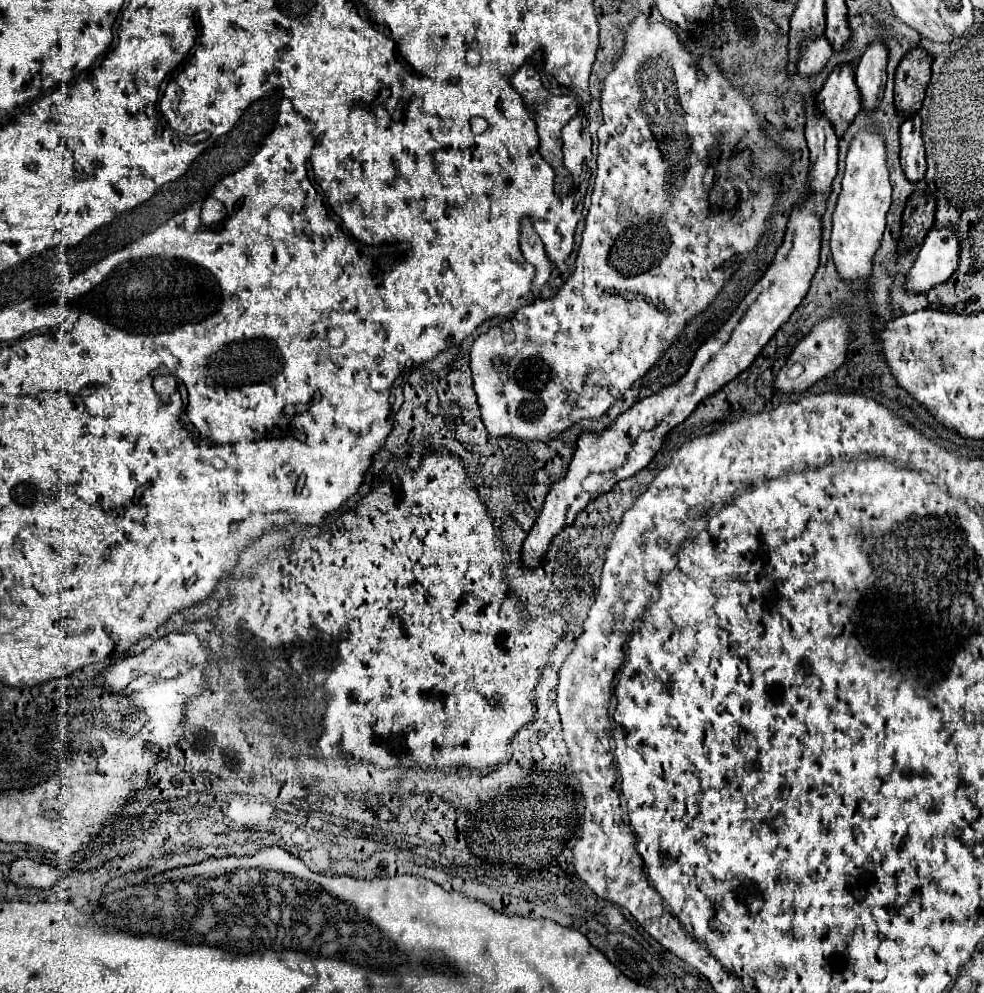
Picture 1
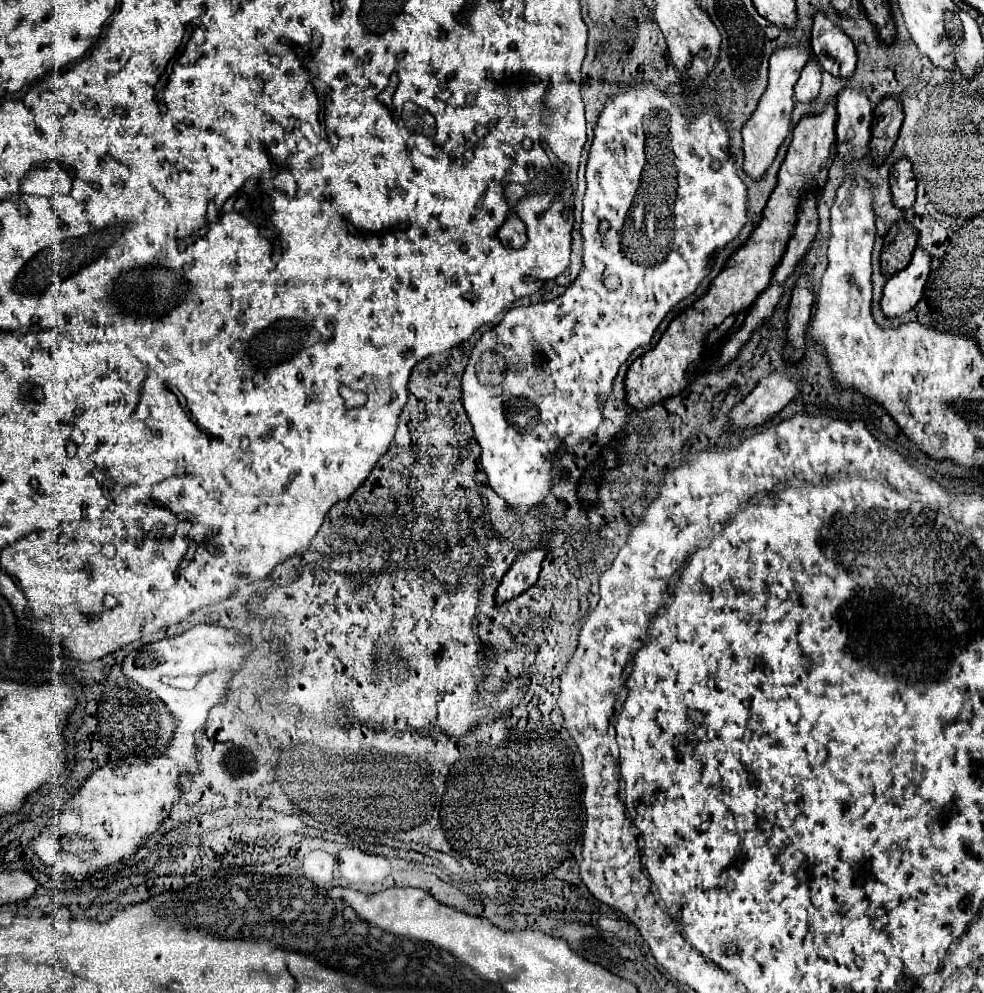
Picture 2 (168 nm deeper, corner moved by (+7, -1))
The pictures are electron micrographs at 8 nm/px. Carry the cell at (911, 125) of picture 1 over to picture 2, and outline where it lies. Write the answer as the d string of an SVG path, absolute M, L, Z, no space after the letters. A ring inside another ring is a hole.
M907 157L897 159L897 163L891 167L889 181L893 191L893 203L899 209L909 209L915 201L915 177L911 161Z

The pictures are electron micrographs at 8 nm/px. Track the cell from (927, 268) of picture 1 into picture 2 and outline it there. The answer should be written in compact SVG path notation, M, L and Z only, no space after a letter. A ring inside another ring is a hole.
M917 247L911 263L903 271L897 271L885 283L881 297L883 313L887 317L899 317L911 311L923 297L929 273L931 273L931 255L925 249Z

